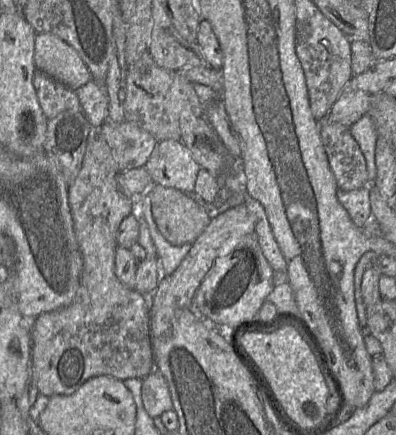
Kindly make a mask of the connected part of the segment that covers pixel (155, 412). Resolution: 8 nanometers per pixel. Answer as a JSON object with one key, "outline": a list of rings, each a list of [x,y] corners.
{"outline":[[[154,369],[143,379],[141,397],[144,409],[153,419],[173,409],[169,385],[159,369]]]}

